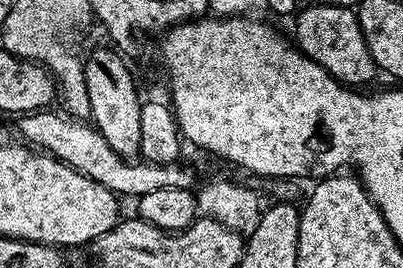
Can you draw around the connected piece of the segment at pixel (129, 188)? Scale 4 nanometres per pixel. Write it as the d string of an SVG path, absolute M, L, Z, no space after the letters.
M51 109L38 110L27 113L18 121L19 131L24 135L26 142L32 148L42 149L46 154L53 155L62 163L68 163L75 171L81 172L85 177L105 185L116 197L123 195L148 195L157 193L157 189L169 189L170 187L190 188L191 175L183 168L183 165L157 165L146 161L132 161L122 159L109 145L106 137L99 132L99 128L87 121L72 119L66 114L54 115Z

